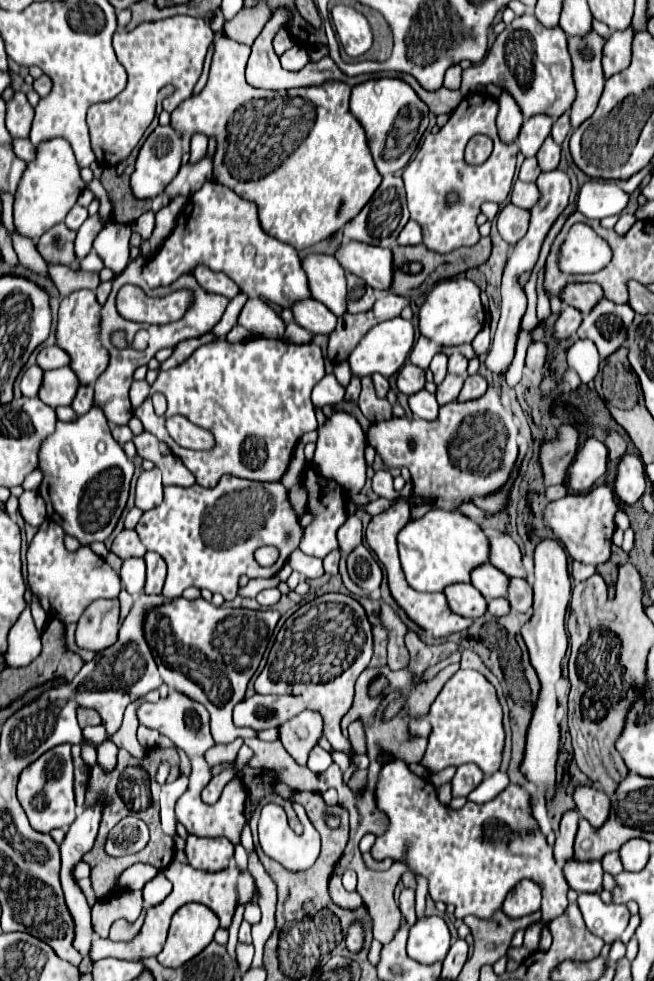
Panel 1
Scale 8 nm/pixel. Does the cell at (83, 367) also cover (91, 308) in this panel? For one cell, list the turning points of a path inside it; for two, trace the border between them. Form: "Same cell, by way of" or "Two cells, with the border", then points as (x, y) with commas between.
Same cell, by way of (86, 338)

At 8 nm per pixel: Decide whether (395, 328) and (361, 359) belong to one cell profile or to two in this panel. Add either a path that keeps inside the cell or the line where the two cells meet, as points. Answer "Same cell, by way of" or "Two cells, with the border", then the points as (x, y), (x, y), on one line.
Same cell, by way of (375, 339)

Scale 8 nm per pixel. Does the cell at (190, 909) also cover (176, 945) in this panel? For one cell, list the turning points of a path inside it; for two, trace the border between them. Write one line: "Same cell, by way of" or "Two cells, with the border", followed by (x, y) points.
Same cell, by way of (190, 926)

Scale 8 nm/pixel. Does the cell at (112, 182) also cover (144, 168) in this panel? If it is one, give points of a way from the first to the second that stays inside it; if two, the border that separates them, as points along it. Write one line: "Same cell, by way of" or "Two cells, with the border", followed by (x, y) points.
Two cells, with the border (133, 165), (134, 170), (132, 171), (130, 177), (130, 189), (133, 193), (133, 196), (135, 198), (138, 198), (139, 200), (152, 199)

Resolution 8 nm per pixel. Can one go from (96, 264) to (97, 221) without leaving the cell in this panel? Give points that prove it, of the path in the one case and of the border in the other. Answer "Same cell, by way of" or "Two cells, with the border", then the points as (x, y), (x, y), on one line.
Two cells, with the border (79, 262), (83, 260), (83, 258), (93, 249)

